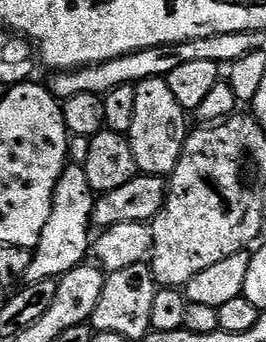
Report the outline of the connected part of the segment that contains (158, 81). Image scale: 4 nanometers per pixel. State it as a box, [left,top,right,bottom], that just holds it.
[129,76,189,177]

